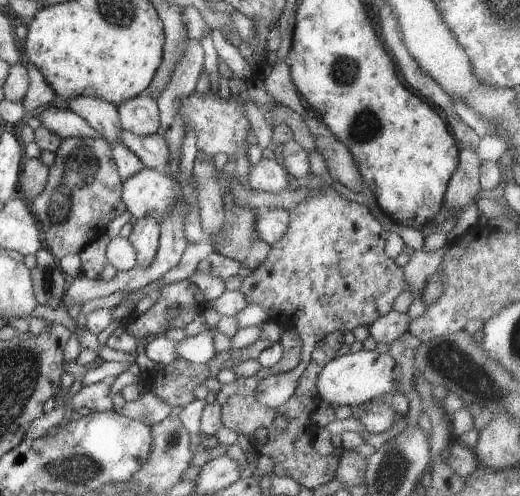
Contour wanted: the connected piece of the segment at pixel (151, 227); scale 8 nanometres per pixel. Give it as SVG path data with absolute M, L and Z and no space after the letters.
M148 216L138 219L134 224L132 234L127 240L136 250L138 267L146 267L153 262L159 250L160 236L160 220Z

